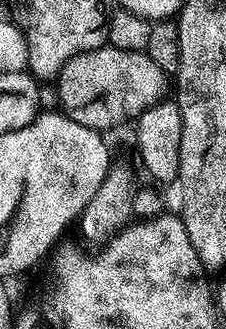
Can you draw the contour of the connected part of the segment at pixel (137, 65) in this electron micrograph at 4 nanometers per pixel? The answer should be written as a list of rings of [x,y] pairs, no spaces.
[[[102,46],[94,52],[81,52],[72,56],[56,77],[57,96],[61,99],[64,115],[69,116],[79,126],[95,128],[108,133],[108,128],[132,121],[151,106],[161,103],[165,92],[167,73],[159,70],[155,62],[143,52],[119,50]]]

